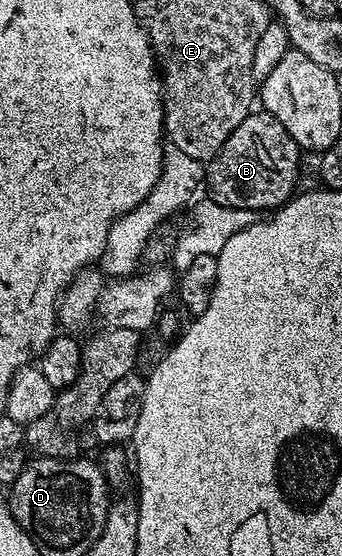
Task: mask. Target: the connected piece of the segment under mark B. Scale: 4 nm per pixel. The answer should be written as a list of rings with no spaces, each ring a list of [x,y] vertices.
[[[268,112],[257,113],[249,113],[243,124],[227,136],[221,151],[213,155],[207,166],[207,190],[209,186],[213,193],[210,195],[224,206],[273,212],[294,197],[298,189],[303,151],[276,116]]]

